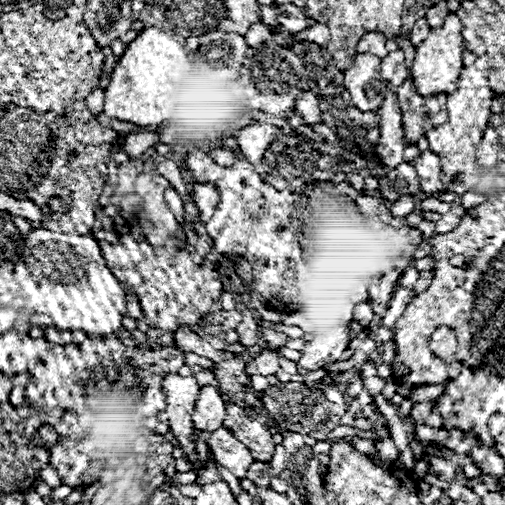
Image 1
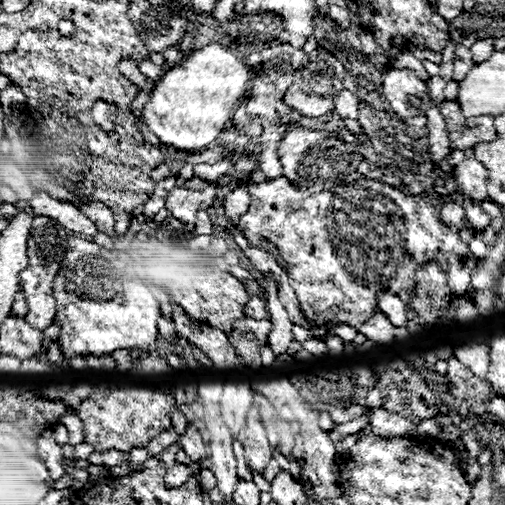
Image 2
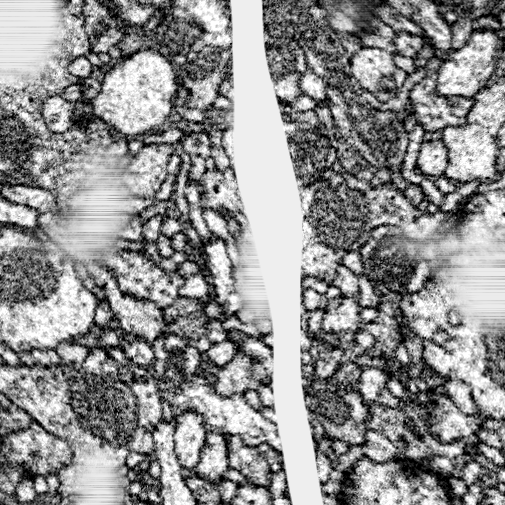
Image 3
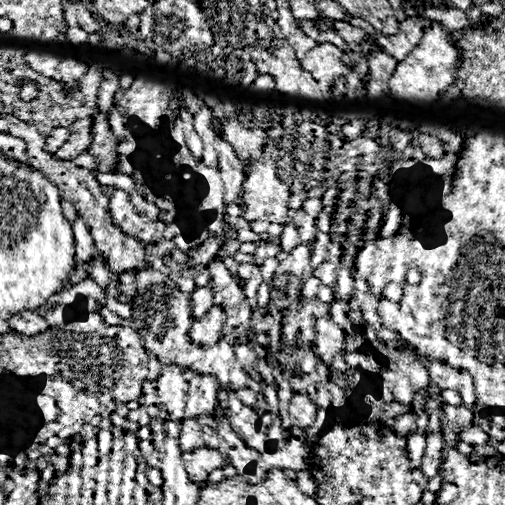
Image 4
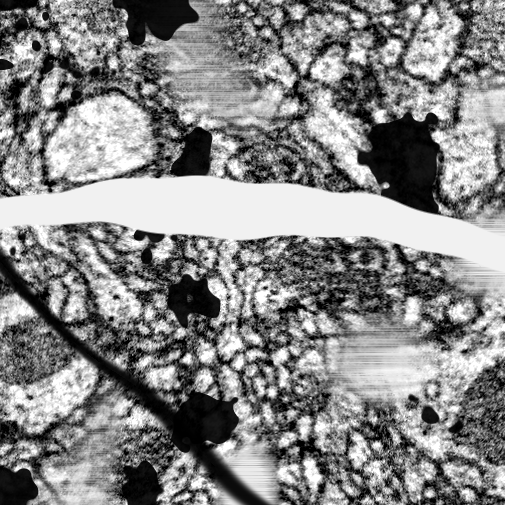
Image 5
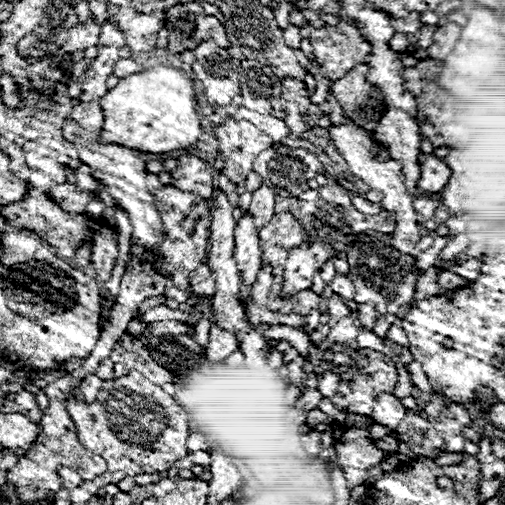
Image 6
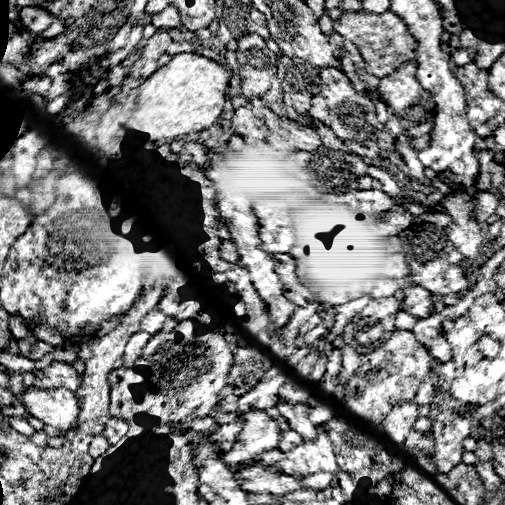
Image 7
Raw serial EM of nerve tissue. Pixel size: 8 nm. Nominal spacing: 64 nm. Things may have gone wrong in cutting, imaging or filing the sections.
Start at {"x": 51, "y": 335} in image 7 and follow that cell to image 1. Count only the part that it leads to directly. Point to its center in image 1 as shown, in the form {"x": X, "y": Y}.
{"x": 67, "y": 283}

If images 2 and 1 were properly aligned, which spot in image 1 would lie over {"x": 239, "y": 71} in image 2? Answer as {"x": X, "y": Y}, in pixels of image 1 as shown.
{"x": 177, "y": 54}

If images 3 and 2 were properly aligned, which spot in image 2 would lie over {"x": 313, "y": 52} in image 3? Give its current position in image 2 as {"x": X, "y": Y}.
{"x": 348, "y": 70}

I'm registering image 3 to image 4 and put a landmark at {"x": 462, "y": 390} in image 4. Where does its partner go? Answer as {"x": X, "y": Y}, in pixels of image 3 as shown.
{"x": 504, "y": 435}

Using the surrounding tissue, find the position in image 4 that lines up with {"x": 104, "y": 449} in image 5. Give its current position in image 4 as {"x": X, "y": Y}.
{"x": 68, "y": 347}

